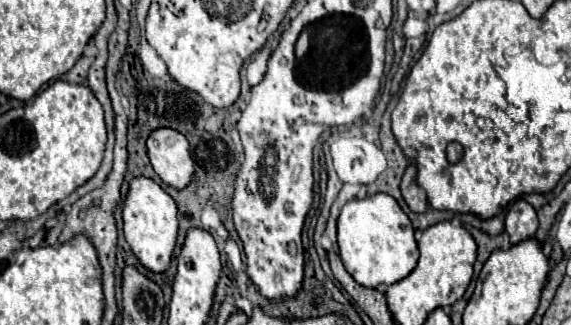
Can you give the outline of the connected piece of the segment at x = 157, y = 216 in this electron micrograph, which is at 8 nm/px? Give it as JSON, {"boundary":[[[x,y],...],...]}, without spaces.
{"boundary":[[[136,177],[130,183],[128,197],[124,201],[124,237],[136,255],[136,259],[152,273],[164,273],[170,267],[170,259],[178,237],[178,209],[174,199],[152,179]]]}

